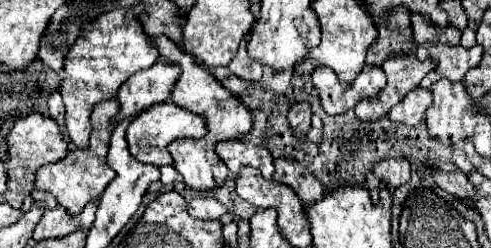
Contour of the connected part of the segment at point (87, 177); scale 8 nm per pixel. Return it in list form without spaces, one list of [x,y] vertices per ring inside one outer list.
[[[103,100],[95,106],[91,114],[91,144],[85,150],[71,150],[63,160],[55,164],[45,164],[37,172],[35,188],[49,192],[57,198],[57,204],[63,206],[71,216],[77,216],[89,202],[97,202],[107,184],[115,178],[115,170],[111,170],[105,162],[107,148],[109,148],[109,138],[113,132],[113,116],[117,116],[117,100]]]

